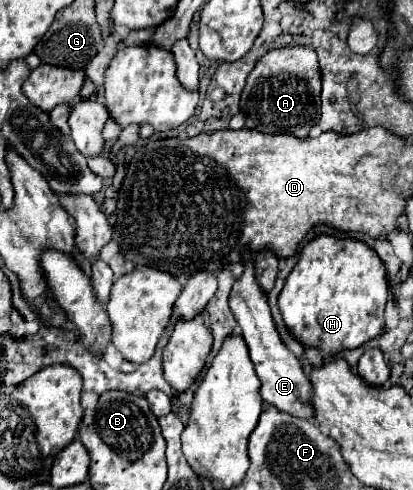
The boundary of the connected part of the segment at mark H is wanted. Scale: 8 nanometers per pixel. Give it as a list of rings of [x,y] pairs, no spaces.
[[[319,235],[307,243],[299,255],[299,263],[289,273],[285,287],[279,295],[279,311],[289,333],[307,347],[321,351],[323,359],[341,353],[343,349],[357,349],[369,339],[383,333],[385,327],[385,303],[389,299],[389,285],[385,277],[385,265],[379,255],[357,239],[335,239]]]

